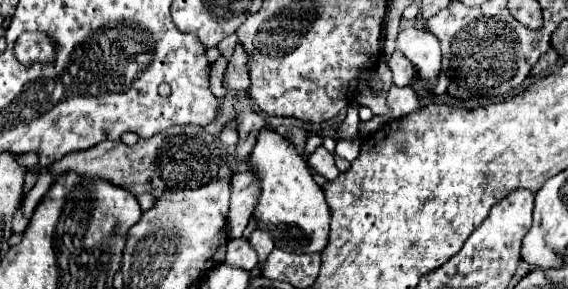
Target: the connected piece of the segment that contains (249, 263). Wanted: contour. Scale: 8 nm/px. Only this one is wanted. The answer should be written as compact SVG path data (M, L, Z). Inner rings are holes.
M241 237L241 239L233 239L233 241L227 243L227 253L225 253L223 263L245 269L245 271L251 271L251 269L257 267L259 259L257 259L255 249L247 243L247 239Z

